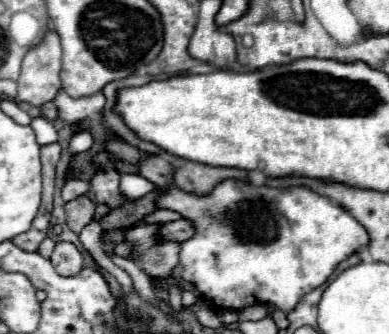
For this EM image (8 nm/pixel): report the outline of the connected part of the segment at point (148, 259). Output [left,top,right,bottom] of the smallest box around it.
[127,224,179,278]

